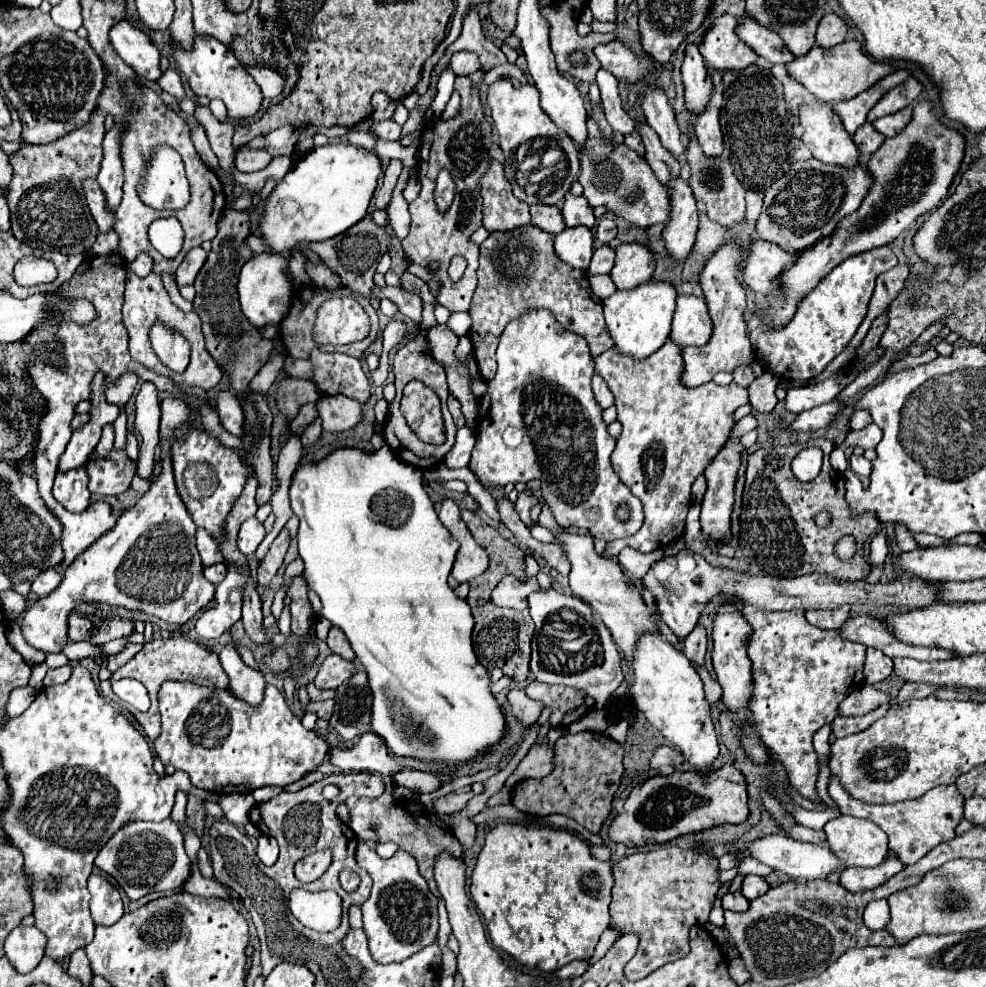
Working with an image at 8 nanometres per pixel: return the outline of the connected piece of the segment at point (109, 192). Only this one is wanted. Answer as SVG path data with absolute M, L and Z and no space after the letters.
M113 125L113 129L103 139L103 163L101 171L97 175L97 183L103 189L105 203L109 211L115 211L121 203L121 185L123 185L123 165L119 155L119 125Z

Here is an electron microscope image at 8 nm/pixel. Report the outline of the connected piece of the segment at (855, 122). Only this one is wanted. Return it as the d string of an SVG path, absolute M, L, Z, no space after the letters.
M893 71L887 77L883 77L879 83L875 83L871 89L859 93L851 101L839 101L833 105L835 113L839 115L843 127L847 133L855 135L855 131L865 123L869 109L895 85L903 83L907 79L907 71Z

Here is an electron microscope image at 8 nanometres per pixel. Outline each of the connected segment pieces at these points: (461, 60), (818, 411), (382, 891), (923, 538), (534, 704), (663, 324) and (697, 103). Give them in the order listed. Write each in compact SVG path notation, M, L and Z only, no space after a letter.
M459 51L451 57L451 63L449 67L453 69L455 75L471 75L475 71L481 69L481 63L479 63L479 57L471 51Z
M836 400L819 407L803 411L797 415L791 429L796 432L814 432L828 425L846 405L838 405Z
M359 839L357 863L373 877L373 889L369 899L361 905L363 929L367 933L371 955L377 963L395 963L411 957L419 949L431 945L437 939L439 917L437 897L429 891L427 881L417 869L417 861L405 851L397 851L389 859L381 859L365 841Z
M923 533L915 535L913 539L915 539L915 541L922 547L940 546L946 544L946 541L944 539L941 539L934 535L923 535Z
M511 689L509 691L509 703L513 707L513 713L515 717L525 725L529 727L531 723L535 723L543 711L543 705L539 701L533 701L525 695L523 689Z
M645 281L631 291L615 291L603 301L607 329L617 345L617 349L635 359L647 359L653 355L671 333L671 319L675 311L677 291L669 281Z
M697 45L687 47L681 73L685 85L685 109L693 115L699 115L709 105L709 99L713 95L713 81L707 73L705 61Z

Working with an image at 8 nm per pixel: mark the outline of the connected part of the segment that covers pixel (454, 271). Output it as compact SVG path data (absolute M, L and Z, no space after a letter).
M453 257L451 265L449 265L449 277L451 279L461 279L465 267L467 267L467 261L463 257Z

